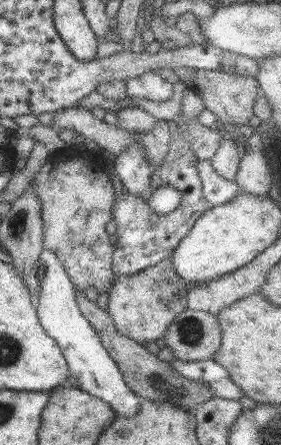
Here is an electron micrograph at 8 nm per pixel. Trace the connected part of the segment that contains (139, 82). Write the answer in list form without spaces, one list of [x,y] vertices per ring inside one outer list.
[[[158,71],[144,72],[124,82],[127,97],[141,97],[150,101],[165,101],[172,97],[173,84],[165,81]]]

